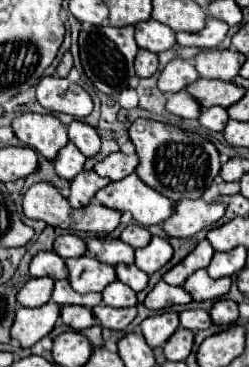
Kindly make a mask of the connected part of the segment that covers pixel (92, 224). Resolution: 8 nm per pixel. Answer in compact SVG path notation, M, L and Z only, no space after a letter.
M35 183L27 189L25 197L23 197L23 213L29 219L41 219L47 225L55 225L55 227L63 227L63 229L75 229L75 231L91 231L91 233L111 233L117 225L119 225L119 217L121 213L115 209L109 209L101 203L91 203L87 207L81 209L73 209L69 205L69 201L57 191L57 187L53 187L51 183Z

